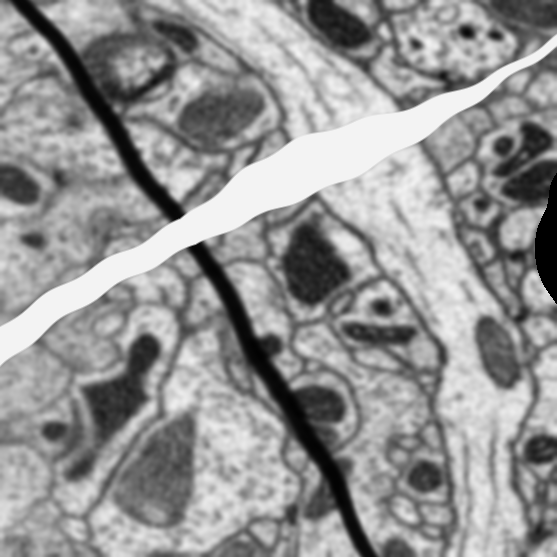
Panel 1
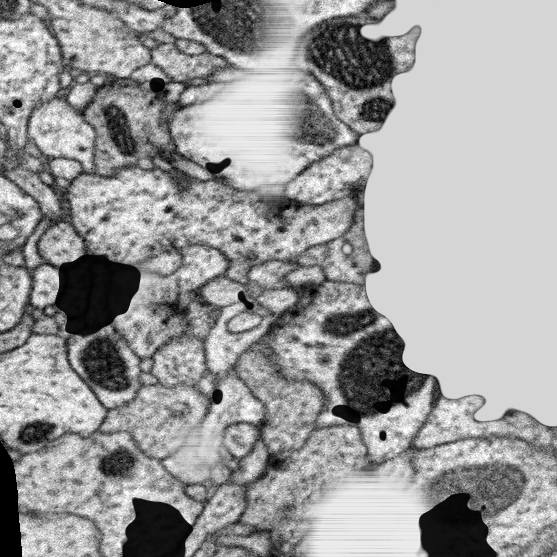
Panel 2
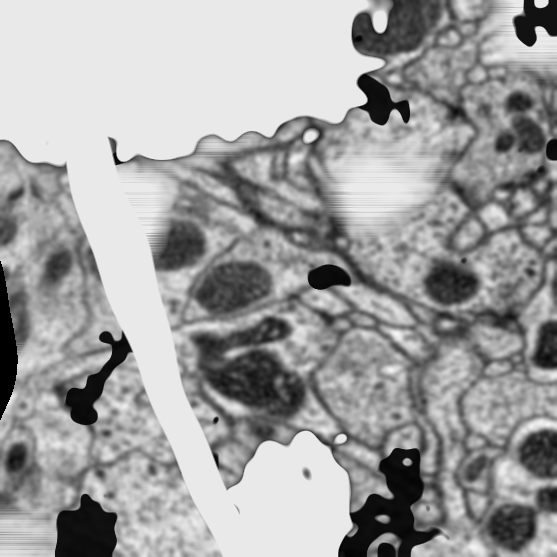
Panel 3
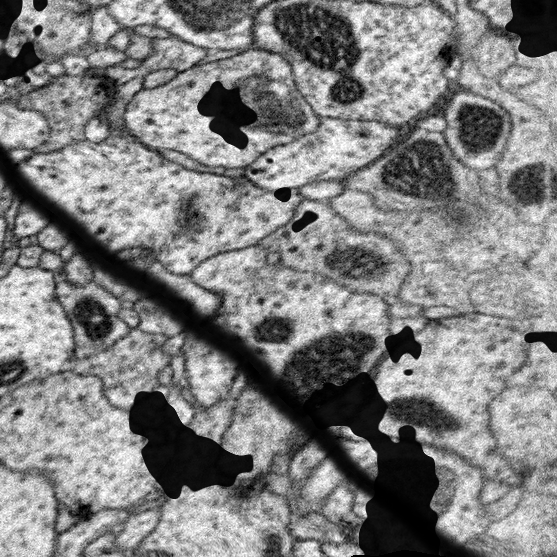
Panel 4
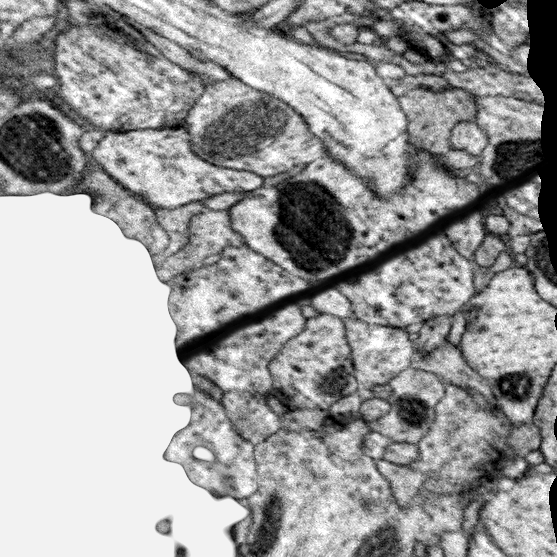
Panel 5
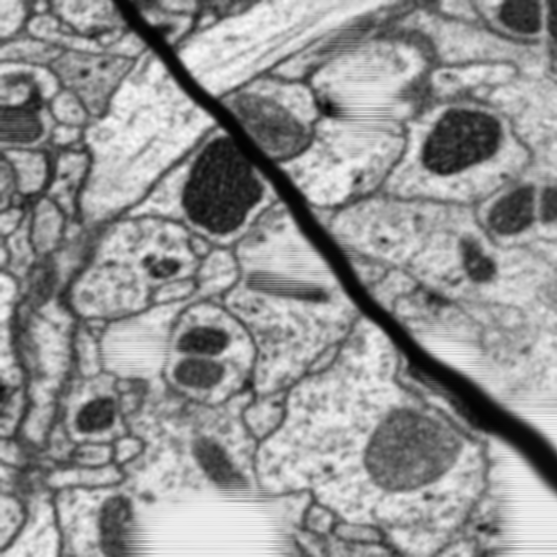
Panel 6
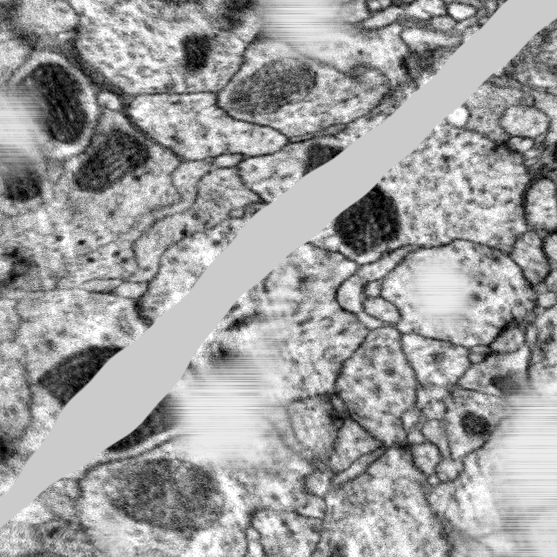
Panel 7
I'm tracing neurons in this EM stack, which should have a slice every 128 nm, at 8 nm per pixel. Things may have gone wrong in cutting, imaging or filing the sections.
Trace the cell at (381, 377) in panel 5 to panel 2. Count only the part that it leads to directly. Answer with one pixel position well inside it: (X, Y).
(180, 362)

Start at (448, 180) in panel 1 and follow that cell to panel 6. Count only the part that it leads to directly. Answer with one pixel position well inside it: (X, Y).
(66, 108)

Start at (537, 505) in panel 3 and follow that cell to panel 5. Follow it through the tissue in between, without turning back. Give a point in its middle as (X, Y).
(465, 438)

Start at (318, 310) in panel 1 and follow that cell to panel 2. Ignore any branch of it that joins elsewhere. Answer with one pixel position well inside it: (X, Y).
(125, 218)

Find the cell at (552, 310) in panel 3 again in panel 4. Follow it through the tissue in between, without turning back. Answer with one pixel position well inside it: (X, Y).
(93, 312)

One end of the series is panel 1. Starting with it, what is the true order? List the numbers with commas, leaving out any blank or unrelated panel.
1, 6, 5, 7, 4, 2, 3

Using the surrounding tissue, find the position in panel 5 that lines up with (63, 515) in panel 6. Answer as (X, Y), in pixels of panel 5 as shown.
(451, 518)

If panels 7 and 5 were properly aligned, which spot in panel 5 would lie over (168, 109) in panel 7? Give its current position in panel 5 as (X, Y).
(140, 149)

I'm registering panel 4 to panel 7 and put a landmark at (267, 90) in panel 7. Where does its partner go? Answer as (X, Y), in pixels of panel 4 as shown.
(269, 111)

